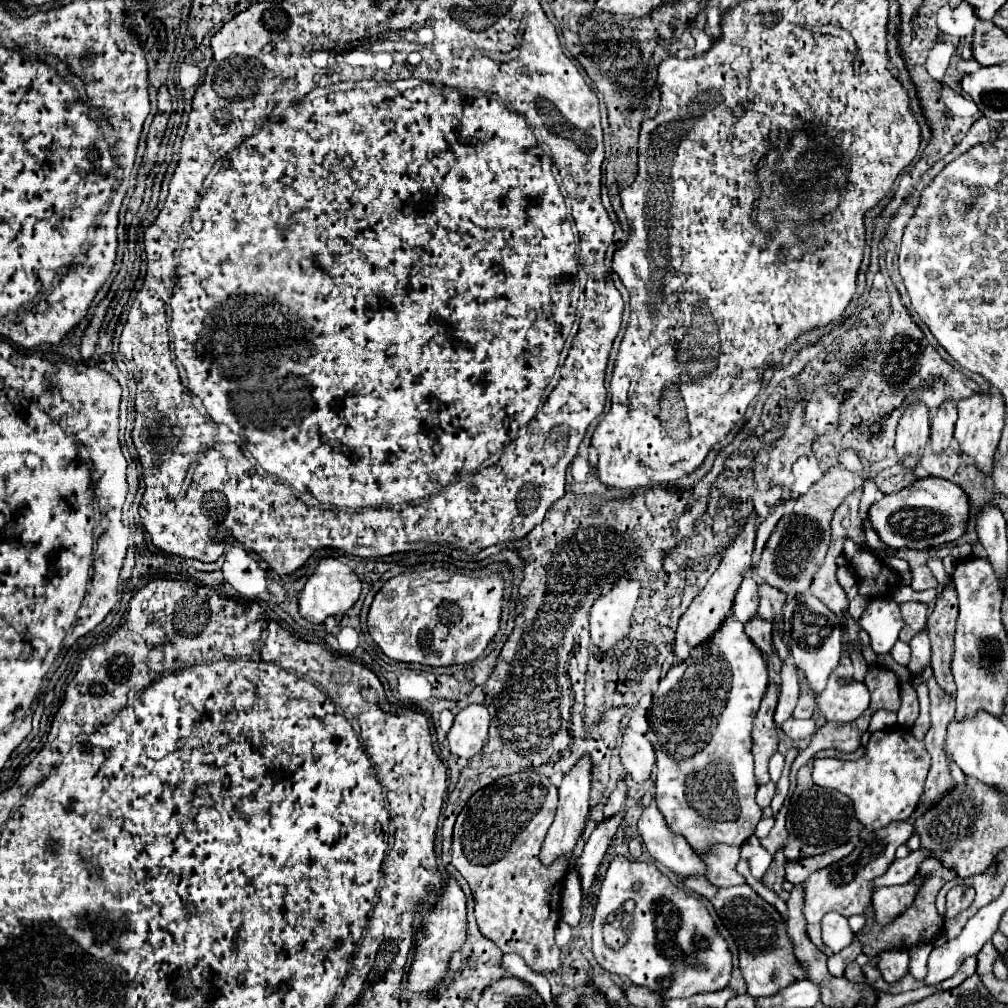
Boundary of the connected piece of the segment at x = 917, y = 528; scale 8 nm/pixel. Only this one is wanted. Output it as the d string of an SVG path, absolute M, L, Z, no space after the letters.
M924 478L916 480L910 488L884 496L880 502L872 504L868 514L870 524L886 546L926 550L954 542L966 534L970 498L954 482L942 478Z

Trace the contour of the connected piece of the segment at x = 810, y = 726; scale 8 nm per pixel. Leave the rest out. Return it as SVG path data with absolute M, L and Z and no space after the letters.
M788 718L782 726L784 734L790 738L790 740L804 740L808 736L812 736L812 732L816 730L816 722L810 718L810 720L796 720L796 718Z

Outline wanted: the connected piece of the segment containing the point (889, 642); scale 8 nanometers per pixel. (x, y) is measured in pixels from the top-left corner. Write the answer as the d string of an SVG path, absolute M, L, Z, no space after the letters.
M872 600L860 620L852 620L850 616L846 616L844 624L848 628L842 634L844 646L848 642L858 646L858 630L862 628L870 634L874 652L890 652L904 626L904 622L900 620L900 606L894 600Z

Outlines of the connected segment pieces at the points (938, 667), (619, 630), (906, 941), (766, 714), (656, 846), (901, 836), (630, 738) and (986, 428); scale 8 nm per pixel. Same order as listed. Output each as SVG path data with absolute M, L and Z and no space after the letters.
M944 588L938 598L936 606L928 618L928 636L932 642L932 672L938 686L946 694L956 692L956 684L952 680L952 656L954 656L954 628L958 620L956 608L956 590Z
M620 578L608 594L594 602L590 612L590 636L600 652L608 652L618 640L628 636L638 594L638 582Z
M935 861L924 862L920 866L920 872L928 872L928 880L924 880L924 888L920 888L920 896L916 896L912 908L908 908L908 912L904 912L904 916L900 916L900 920L896 920L896 924L888 924L888 928L884 928L884 932L880 932L880 940L862 940L864 948L868 948L868 956L874 956L878 952L884 952L884 950L890 950L890 948L912 948L912 946L918 946L918 944L932 944L940 934L942 934L942 928L944 928L944 922L948 918L940 916L936 912L936 906L934 906L934 898L940 891L940 888L946 884L946 882L954 879L956 874L954 872L948 872L942 864Z
M770 682L768 690L764 694L762 706L754 718L754 730L752 730L752 754L754 754L754 762L756 762L756 784L764 786L770 782L768 776L768 760L776 754L778 750L778 732L774 726L774 710L778 704L778 696L780 696L780 684Z
M656 806L644 810L638 820L638 830L650 856L670 868L678 878L706 876L706 864L682 836L668 832L664 816Z
M892 822L892 824L876 830L870 838L860 840L860 844L854 848L854 852L848 858L828 866L820 872L814 872L804 882L804 894L806 894L804 916L806 916L806 920L810 924L822 922L826 912L838 912L846 918L850 918L852 914L864 914L872 904L874 880L888 870L888 866L894 862L896 848L900 844L904 844L912 834L914 834L914 826L910 822Z
M626 730L624 744L620 748L620 758L622 758L626 772L632 776L634 782L642 784L652 776L656 756L654 756L652 744L646 736Z
M976 394L968 400L960 400L958 404L958 422L954 430L954 438L958 442L958 452L966 454L974 460L976 468L990 476L994 472L994 452L998 448L1000 436L1004 428L1004 402L998 394Z

